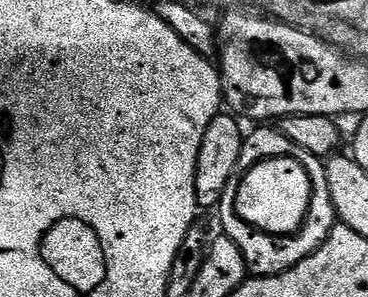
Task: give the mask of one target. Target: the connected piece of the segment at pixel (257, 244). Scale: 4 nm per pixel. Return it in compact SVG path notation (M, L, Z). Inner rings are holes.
M257 128L257 131L246 137L243 144L243 152L239 156L239 164L235 164L235 172L231 172L231 180L227 184L227 188L221 193L221 204L219 213L221 213L221 226L224 237L229 238L243 252L245 257L245 265L254 275L264 276L266 274L282 274L284 270L290 270L291 267L300 264L309 254L314 254L319 247L327 240L327 236L333 230L335 225L335 215L333 213L333 205L331 204L331 192L327 192L327 172L325 171L325 162L317 158L311 152L307 152L307 148L299 148L299 144L295 144L291 140L287 140L287 136L281 134L280 129L265 130L269 128ZM276 157L294 158L300 161L301 166L306 166L310 171L310 177L314 182L314 198L313 207L309 214L309 222L305 222L305 230L301 230L301 234L297 234L297 238L289 238L289 242L277 242L277 238L265 238L265 234L257 234L257 228L252 226L241 214L237 220L233 214L233 206L231 206L231 198L235 196L233 190L237 190L235 184L239 174L249 174L255 172L255 168L261 168L261 164L271 164L271 160Z

